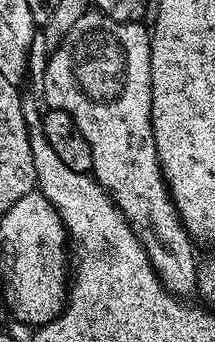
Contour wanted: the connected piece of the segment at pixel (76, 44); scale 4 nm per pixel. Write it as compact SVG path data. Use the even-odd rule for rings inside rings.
M111 21L106 25L108 27L80 26L50 52L51 61L43 77L46 106L73 116L93 153L94 179L140 232L148 231L159 242L148 242L146 249L160 276L168 284L194 288L197 247L191 244L192 236L179 218L171 192L167 190L153 137L151 36L142 22Z

